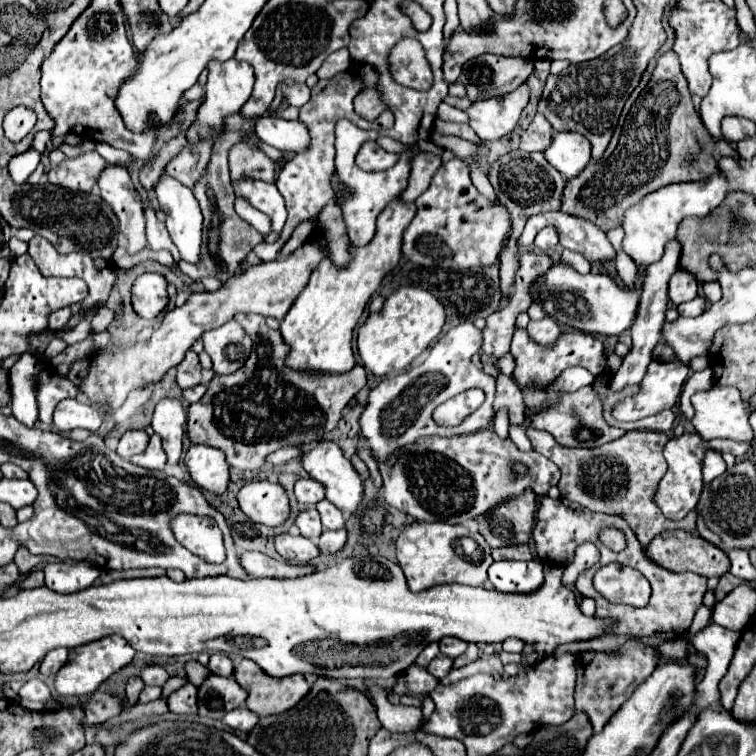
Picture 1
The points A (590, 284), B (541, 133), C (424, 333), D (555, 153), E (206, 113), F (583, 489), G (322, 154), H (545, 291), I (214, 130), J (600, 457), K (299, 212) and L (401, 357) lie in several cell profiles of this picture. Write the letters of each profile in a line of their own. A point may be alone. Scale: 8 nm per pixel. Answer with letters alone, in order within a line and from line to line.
A H
B
C L
D
E I
F J
G K

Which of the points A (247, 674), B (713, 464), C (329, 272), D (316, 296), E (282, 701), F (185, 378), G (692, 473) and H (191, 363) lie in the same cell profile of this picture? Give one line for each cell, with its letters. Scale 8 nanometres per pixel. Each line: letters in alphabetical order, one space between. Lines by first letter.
A E
B
C D
F H
G

